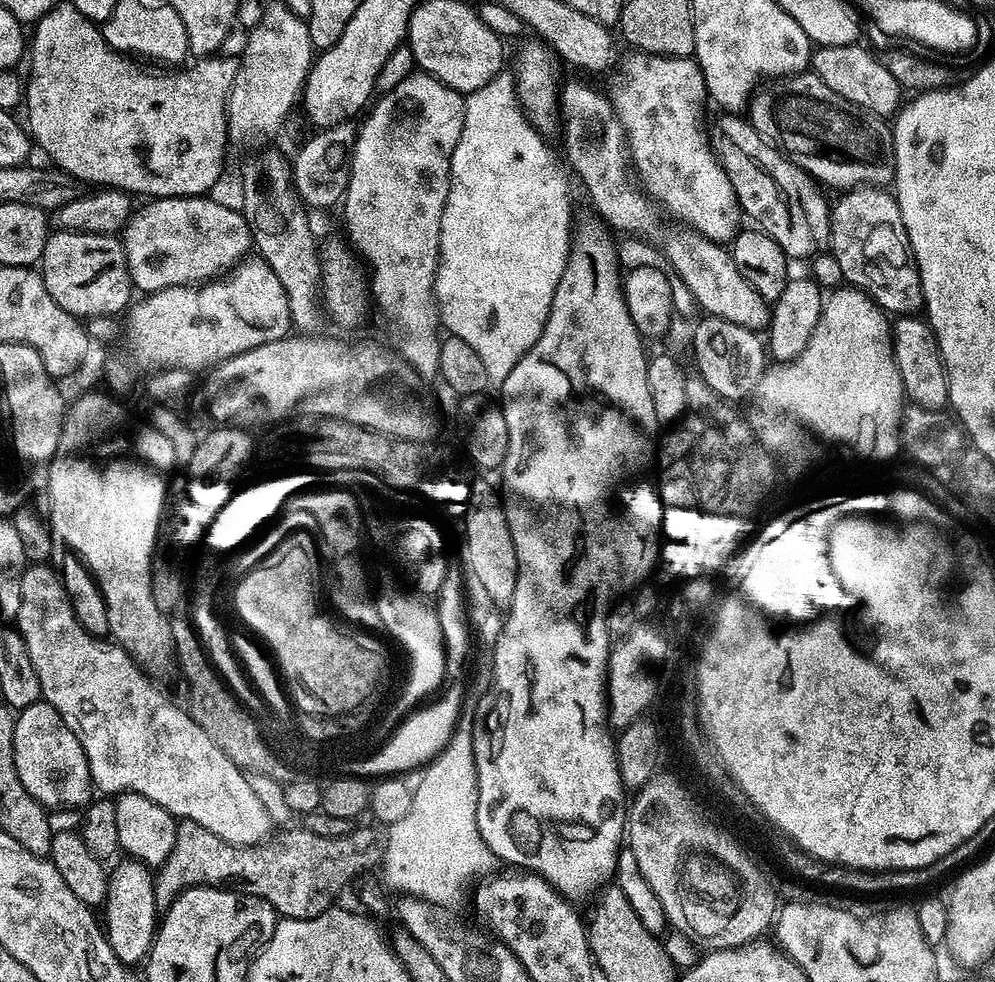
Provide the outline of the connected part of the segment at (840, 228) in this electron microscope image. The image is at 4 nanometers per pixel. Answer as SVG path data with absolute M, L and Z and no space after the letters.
M862 184L849 188L837 204L831 205L832 235L830 252L838 260L845 281L867 292L885 312L889 314L916 314L924 307L924 295L920 285L920 275L912 247L898 210L898 202L891 191L883 192L883 187Z

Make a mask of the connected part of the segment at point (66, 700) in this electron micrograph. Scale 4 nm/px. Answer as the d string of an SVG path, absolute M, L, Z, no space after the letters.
M32 562L20 573L18 612L14 627L24 643L43 703L54 706L64 727L76 736L80 749L84 751L93 785L99 791L101 788L104 794L137 792L165 808L171 816L192 820L227 844L250 848L254 844L265 843L270 836L270 821L266 806L262 806L254 790L250 790L248 776L234 762L230 762L230 758L226 758L223 750L181 705L180 709L178 705L171 704L152 685L155 683L119 644L107 639L95 640L80 625L64 593L63 582L48 566L44 562Z

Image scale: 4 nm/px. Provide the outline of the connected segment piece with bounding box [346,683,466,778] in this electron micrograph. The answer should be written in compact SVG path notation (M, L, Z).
M454 683L449 685L436 699L433 699L431 702L425 703L424 705L417 707L414 711L411 711L405 717L407 719L397 728L390 740L378 752L370 755L364 760L354 761L349 768L347 765L347 773L358 778L369 778L368 776L380 778L383 776L404 774L402 772L408 772L414 769L414 771L417 771L418 769L425 767L428 763L431 763L432 760L439 756L441 750L443 750L448 744L449 738L452 737L453 730L456 728L456 724L460 718L460 712L463 708L465 699L465 683Z

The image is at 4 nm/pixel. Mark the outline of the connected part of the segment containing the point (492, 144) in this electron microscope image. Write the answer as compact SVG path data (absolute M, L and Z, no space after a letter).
M501 70L501 72L500 72L500 73L498 73L498 74L497 74L497 76L495 76L495 77L494 77L494 78L490 78L490 82L486 82L486 86L482 86L482 87L481 87L481 88L479 88L479 89L478 89L478 90L474 90L474 91L473 91L473 92L470 92L470 93L467 93L467 96L466 96L466 99L465 99L465 102L464 102L464 125L463 125L463 126L462 126L462 134L461 134L461 135L460 135L460 137L459 137L459 138L458 138L458 146L457 146L457 147L456 147L456 149L455 149L455 150L454 150L454 154L453 154L453 155L452 155L452 181L451 181L451 182L450 182L450 190L449 190L449 191L448 191L448 197L447 197L447 198L446 198L446 206L445 206L445 207L444 207L444 213L443 213L443 214L442 214L442 230L441 230L441 231L440 231L440 268L439 268L439 270L437 270L437 272L436 272L436 307L437 307L437 308L439 308L439 310L440 310L440 322L441 322L441 325L443 325L443 327L444 327L444 328L445 328L445 329L447 329L447 328L449 328L449 329L448 329L448 330L447 330L447 331L448 331L448 332L449 332L449 333L451 333L451 335L454 335L454 336L457 336L457 337L458 337L458 338L460 338L460 339L461 339L461 340L462 340L462 341L463 341L463 342L466 342L466 345L467 345L467 346L472 346L472 347L473 347L473 348L474 348L474 351L475 351L475 353L476 353L476 355L477 355L477 356L478 356L478 358L480 358L480 359L481 359L481 360L482 360L482 364L483 364L483 366L485 366L485 374L486 374L486 376L487 376L487 379L488 379L488 380L489 380L489 381L492 381L492 382L494 382L494 380L496 380L496 382L503 382L503 381L504 381L504 379L505 379L505 378L506 378L506 377L508 377L508 375L509 375L509 374L510 374L510 370L514 370L514 366L518 366L518 362L519 362L519 361L520 361L520 359L522 359L522 358L523 358L523 357L524 357L524 356L525 356L525 354L526 354L526 353L527 353L527 352L529 352L529 350L531 350L531 349L532 349L532 347L533 347L533 346L534 346L534 342L538 342L538 338L539 338L539 337L540 337L540 336L541 336L541 335L542 335L542 334L543 334L543 333L544 333L544 327L545 327L545 326L546 326L546 322L547 322L547 321L548 321L548 315L549 315L549 314L550 314L550 310L551 310L551 309L552 309L552 303L553 303L553 302L554 302L554 294L555 294L555 293L556 293L556 291L557 291L557 290L558 290L558 282L559 282L559 281L560 281L560 279L561 279L561 278L562 278L562 274L563 274L563 273L564 273L564 271L565 271L565 270L566 270L566 262L567 262L567 261L568 261L568 252L569 252L569 251L571 251L571 249L572 249L572 243L573 243L573 241L574 241L574 223L573 223L573 224L572 224L572 188L571 188L571 186L570 186L570 185L568 185L568 176L567 176L567 174L566 174L566 173L564 173L564 168L565 168L565 165L564 165L564 164L563 164L563 163L562 163L562 160L561 160L561 164L562 164L562 165L560 165L560 160L559 160L559 158L558 158L558 157L556 157L556 152L555 152L555 150L554 150L554 149L552 149L552 148L551 148L551 146L550 146L550 145L548 145L548 144L547 144L547 142L546 142L546 141L544 141L544 140L543 140L543 139L544 139L544 140L547 140L547 139L545 139L545 137L544 137L544 136L543 136L543 135L542 135L542 133L541 133L541 131L540 131L540 129L539 129L539 128L538 128L538 127L537 127L537 126L536 126L536 124L534 124L534 123L533 123L533 122L532 122L532 120L530 120L530 119L529 119L529 117L528 117L528 116L527 116L527 115L526 115L526 112L525 112L525 110L524 110L524 108L522 108L522 107L521 107L521 103L520 103L520 98L519 98L519 95L518 95L518 93L517 93L517 90L516 90L516 78L515 78L515 75L513 75L513 73L512 73L512 72L511 72L511 71L508 71L508 70Z

